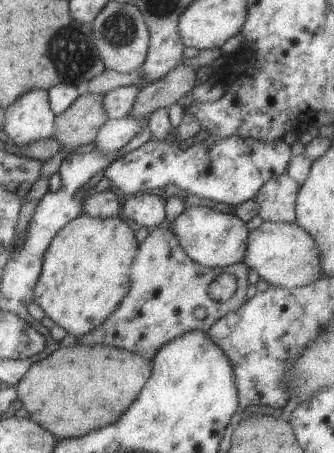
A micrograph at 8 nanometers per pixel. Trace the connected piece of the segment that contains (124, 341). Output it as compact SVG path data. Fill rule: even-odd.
M169 225L155 227L140 242L135 264L131 266L130 295L101 328L79 337L78 343L115 346L141 354L147 360L154 360L165 344L193 330L208 332L227 312L234 312L246 302L247 275L248 270L243 263L216 268L198 264L185 252L182 244L179 244ZM223 272L235 278L237 288L227 302L217 302L213 300L210 288Z

